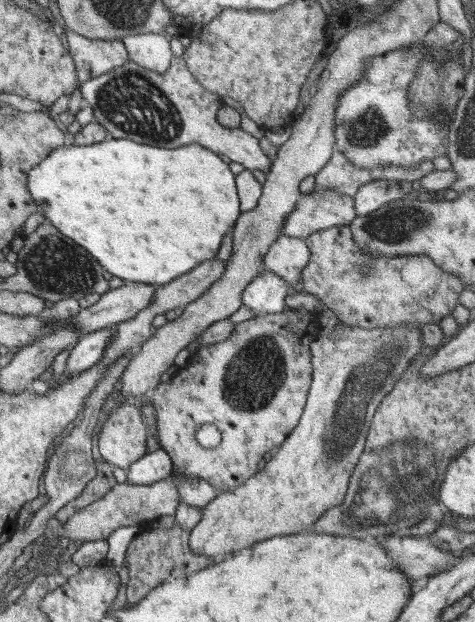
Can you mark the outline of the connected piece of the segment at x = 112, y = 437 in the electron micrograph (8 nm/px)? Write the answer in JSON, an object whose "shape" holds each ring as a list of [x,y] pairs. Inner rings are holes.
{"shape":[[[134,404],[114,406],[99,434],[99,452],[110,464],[125,471],[147,452],[147,426]]]}

